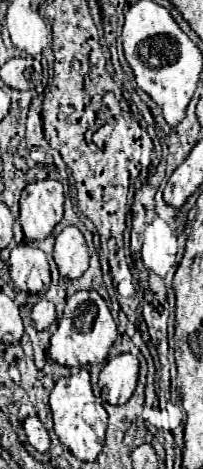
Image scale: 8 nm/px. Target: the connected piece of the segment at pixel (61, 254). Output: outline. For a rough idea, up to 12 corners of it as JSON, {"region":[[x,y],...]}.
{"region":[[69,225],[57,235],[59,273],[77,279],[87,271],[83,233]]}

